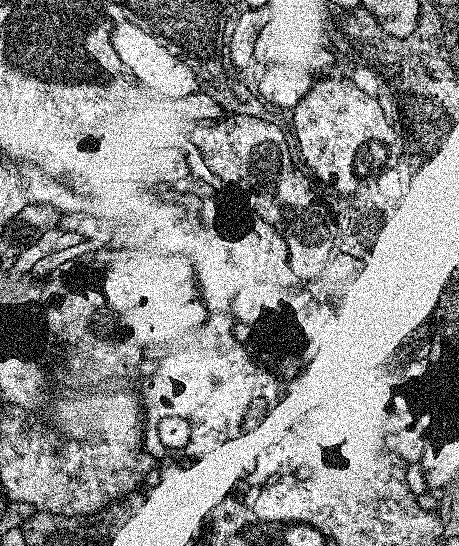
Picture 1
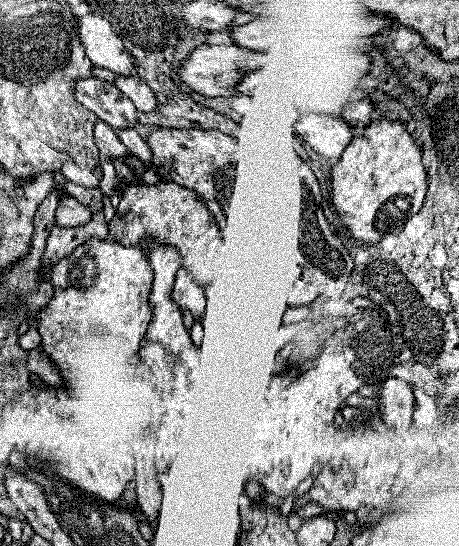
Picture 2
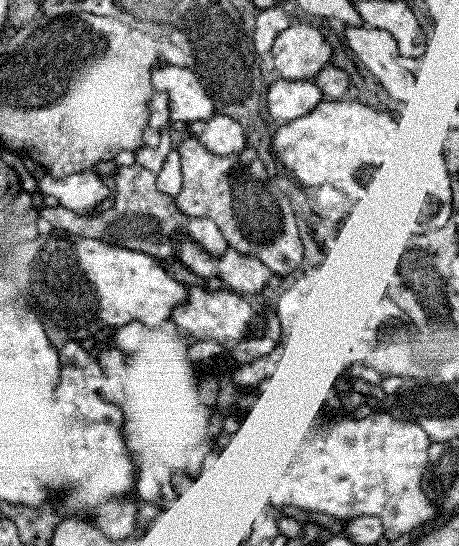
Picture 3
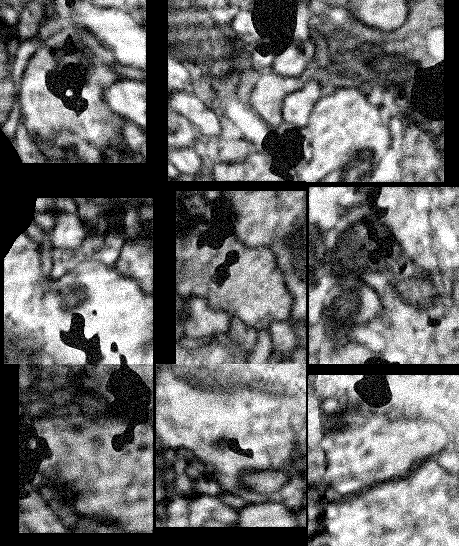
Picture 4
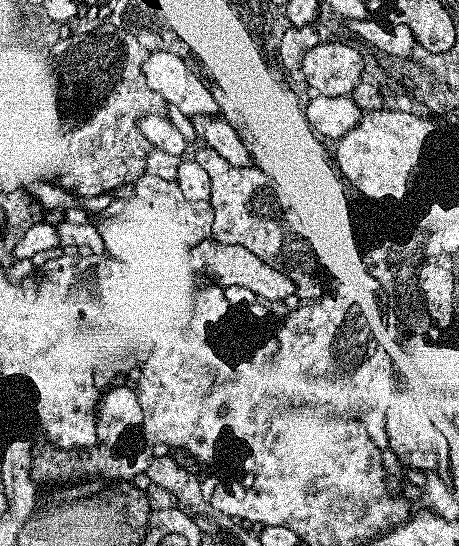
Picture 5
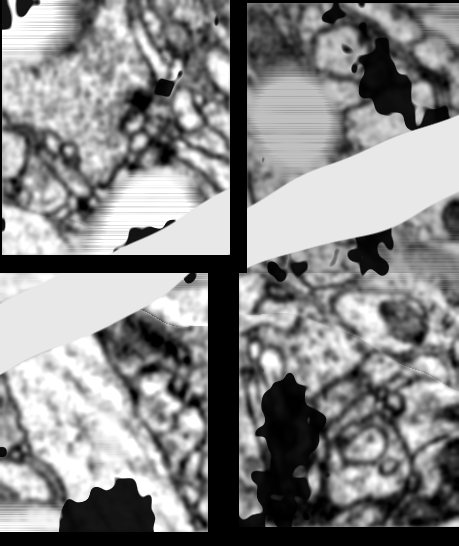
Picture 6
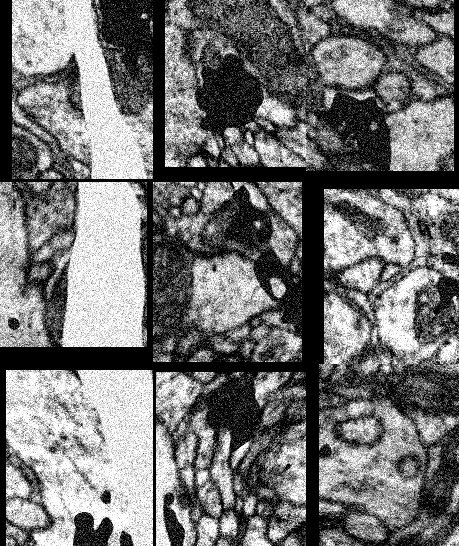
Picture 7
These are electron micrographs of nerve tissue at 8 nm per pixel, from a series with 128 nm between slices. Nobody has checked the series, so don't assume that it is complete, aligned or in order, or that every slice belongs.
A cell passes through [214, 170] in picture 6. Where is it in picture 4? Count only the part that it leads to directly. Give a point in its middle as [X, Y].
[187, 161]

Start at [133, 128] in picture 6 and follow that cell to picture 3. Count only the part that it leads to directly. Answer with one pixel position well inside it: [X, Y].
[80, 193]

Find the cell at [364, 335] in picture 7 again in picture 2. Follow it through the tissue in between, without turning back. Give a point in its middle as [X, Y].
[185, 292]

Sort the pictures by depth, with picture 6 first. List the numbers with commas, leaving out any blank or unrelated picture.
6, 7, 3, 5, 1, 2, 4

